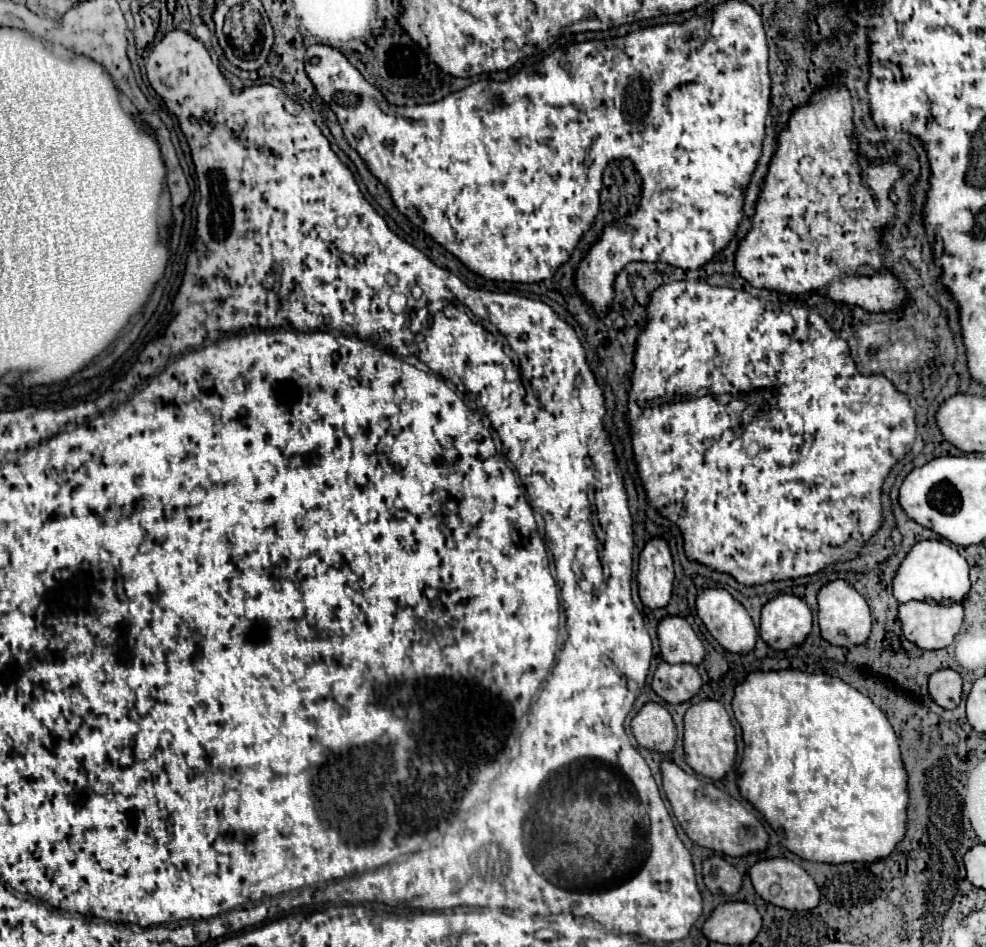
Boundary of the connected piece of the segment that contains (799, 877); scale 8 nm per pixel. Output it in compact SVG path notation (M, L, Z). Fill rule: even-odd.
M767 858L767 860L759 860L749 868L749 876L753 882L753 888L757 890L757 894L779 906L779 908L787 908L787 910L809 910L815 908L819 904L819 890L815 880L793 860L789 858Z

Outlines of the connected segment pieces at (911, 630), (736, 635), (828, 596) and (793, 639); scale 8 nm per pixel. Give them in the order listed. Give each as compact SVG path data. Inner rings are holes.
M905 602L899 604L899 620L909 642L923 650L947 648L963 624L961 604L927 604Z
M703 588L703 590L699 590L697 598L695 598L695 608L697 608L699 618L703 620L703 624L711 632L711 636L725 650L729 650L733 654L745 654L745 652L751 652L755 648L755 640L757 640L755 624L753 624L749 612L743 608L743 604L739 604L725 588Z
M833 580L821 586L819 594L817 594L817 602L819 602L819 626L821 626L821 636L835 644L835 646L857 646L863 644L867 640L867 636L871 634L871 614L869 614L869 606L865 602L865 598L845 580Z
M779 594L761 608L761 638L777 648L787 650L801 644L811 632L811 610L805 600L795 594Z

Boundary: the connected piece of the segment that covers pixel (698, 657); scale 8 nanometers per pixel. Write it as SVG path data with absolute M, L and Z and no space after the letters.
M665 616L657 626L657 636L665 662L697 666L703 660L703 644L685 618Z

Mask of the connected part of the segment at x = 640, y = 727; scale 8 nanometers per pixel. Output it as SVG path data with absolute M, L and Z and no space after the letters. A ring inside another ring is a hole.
M647 702L631 720L631 732L639 746L669 752L675 746L677 732L671 714L657 702Z

